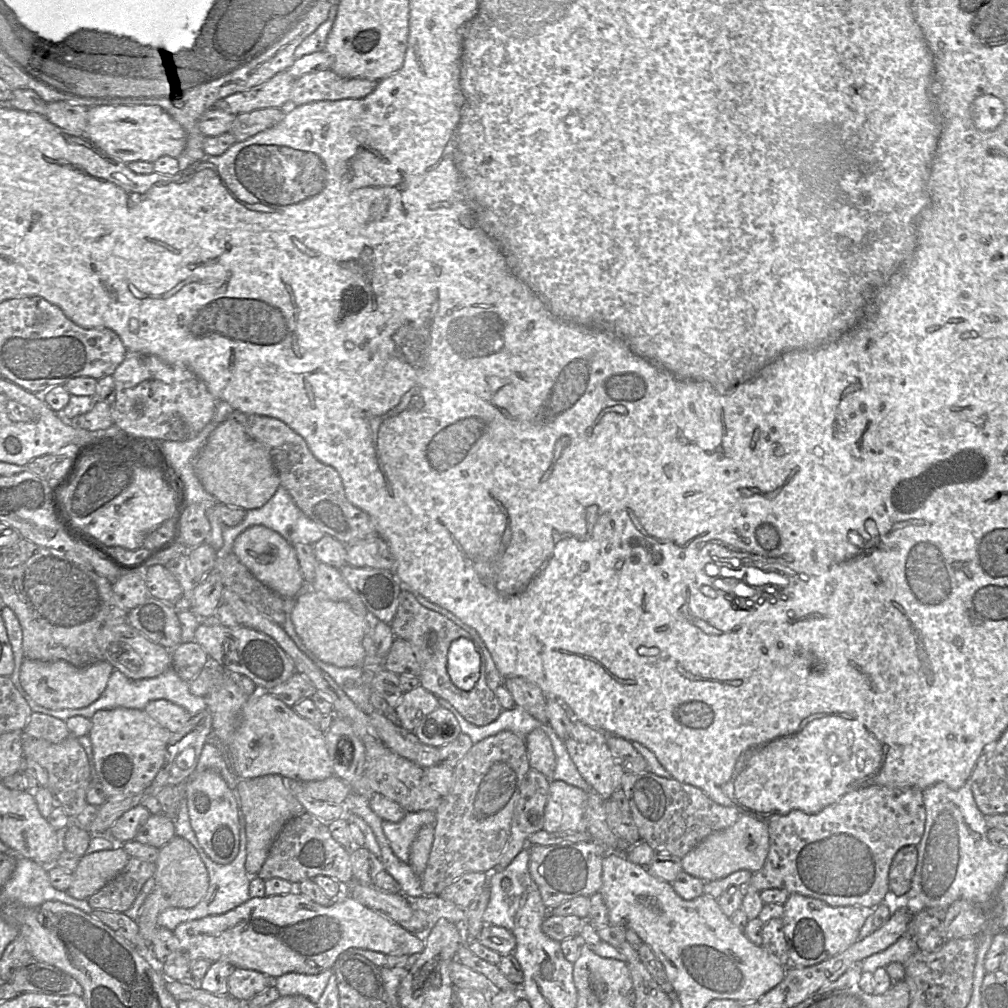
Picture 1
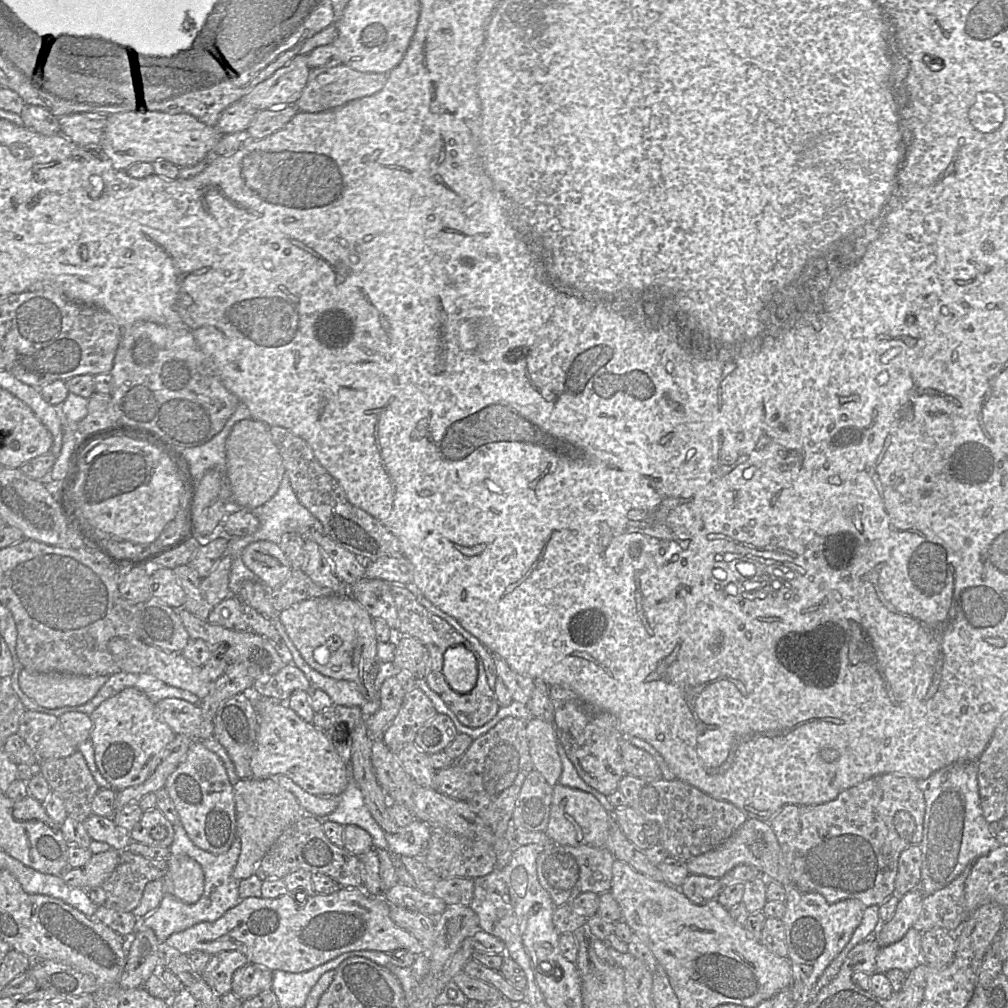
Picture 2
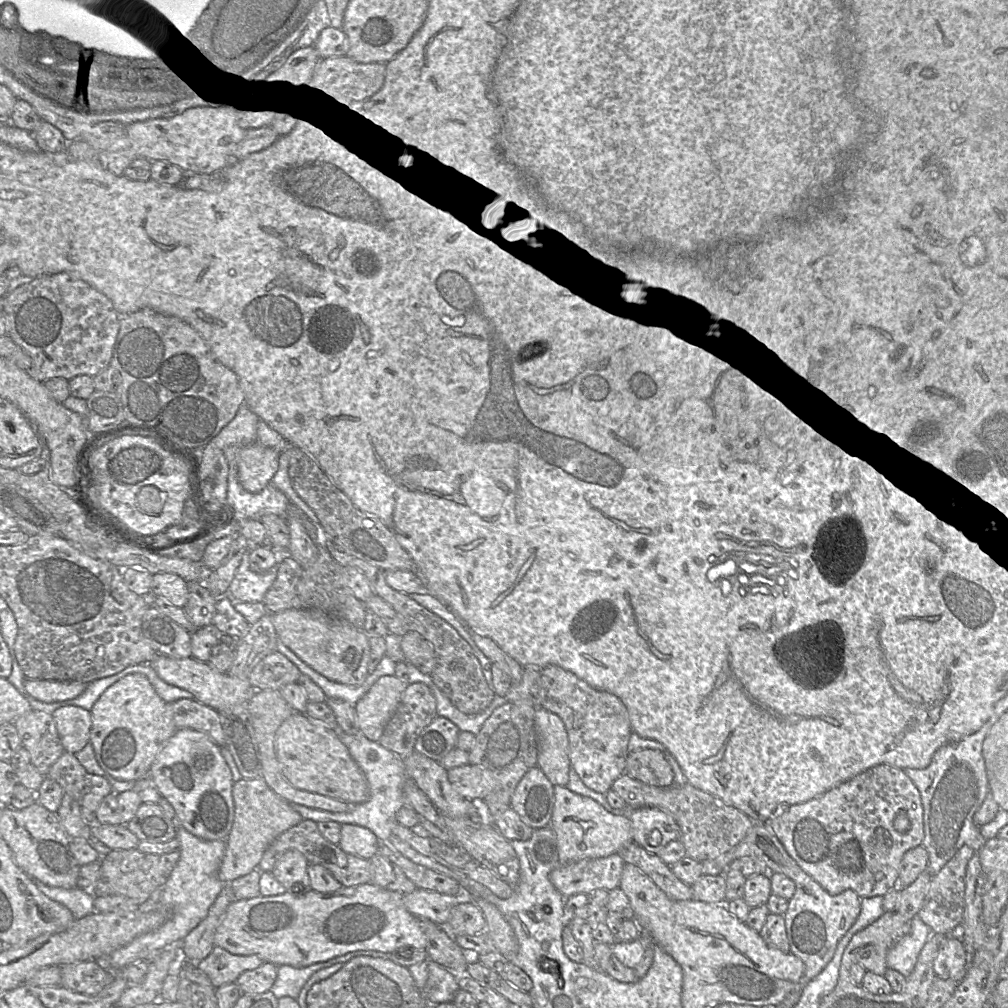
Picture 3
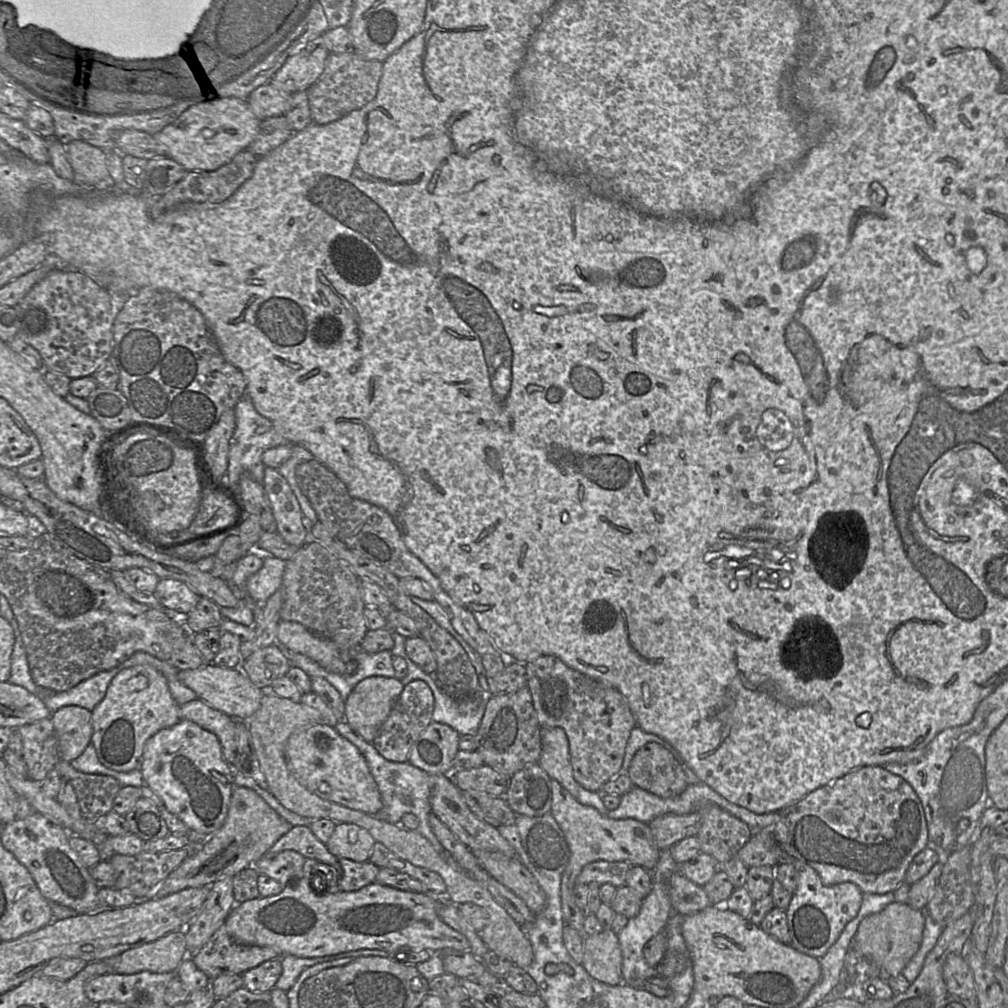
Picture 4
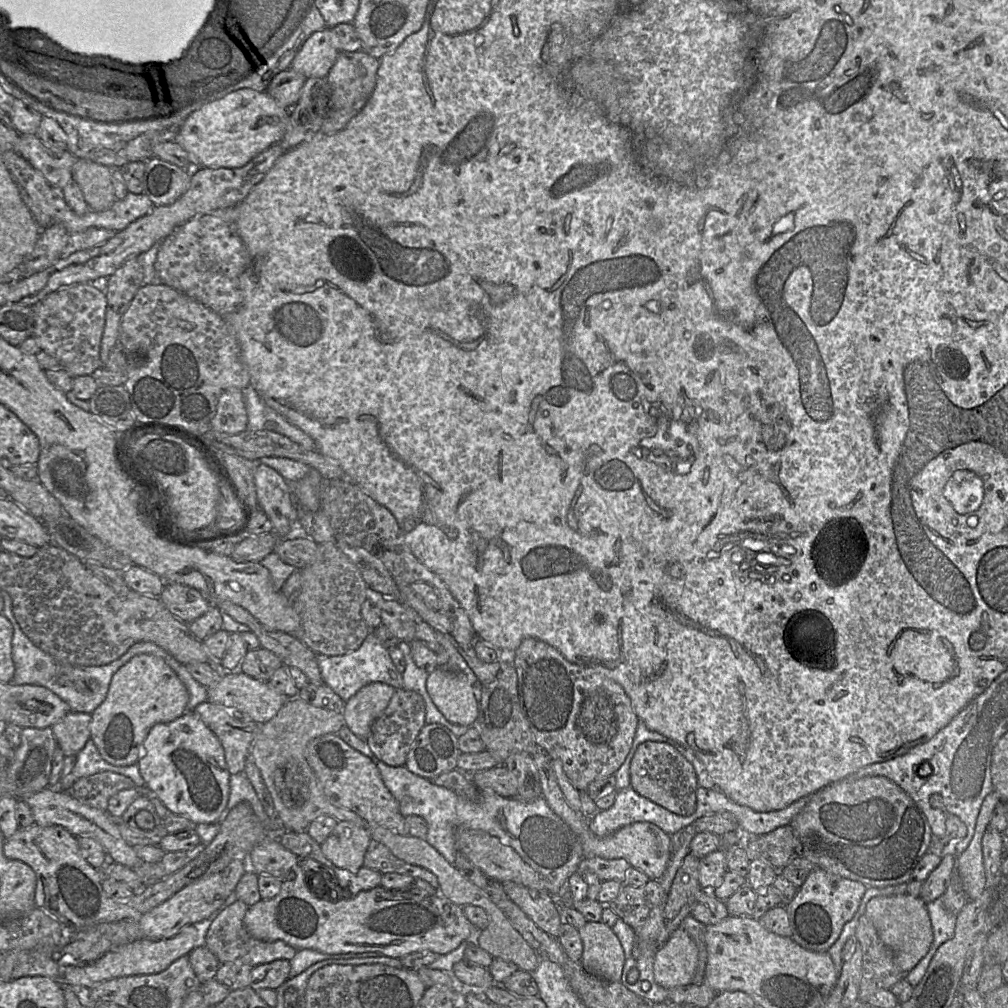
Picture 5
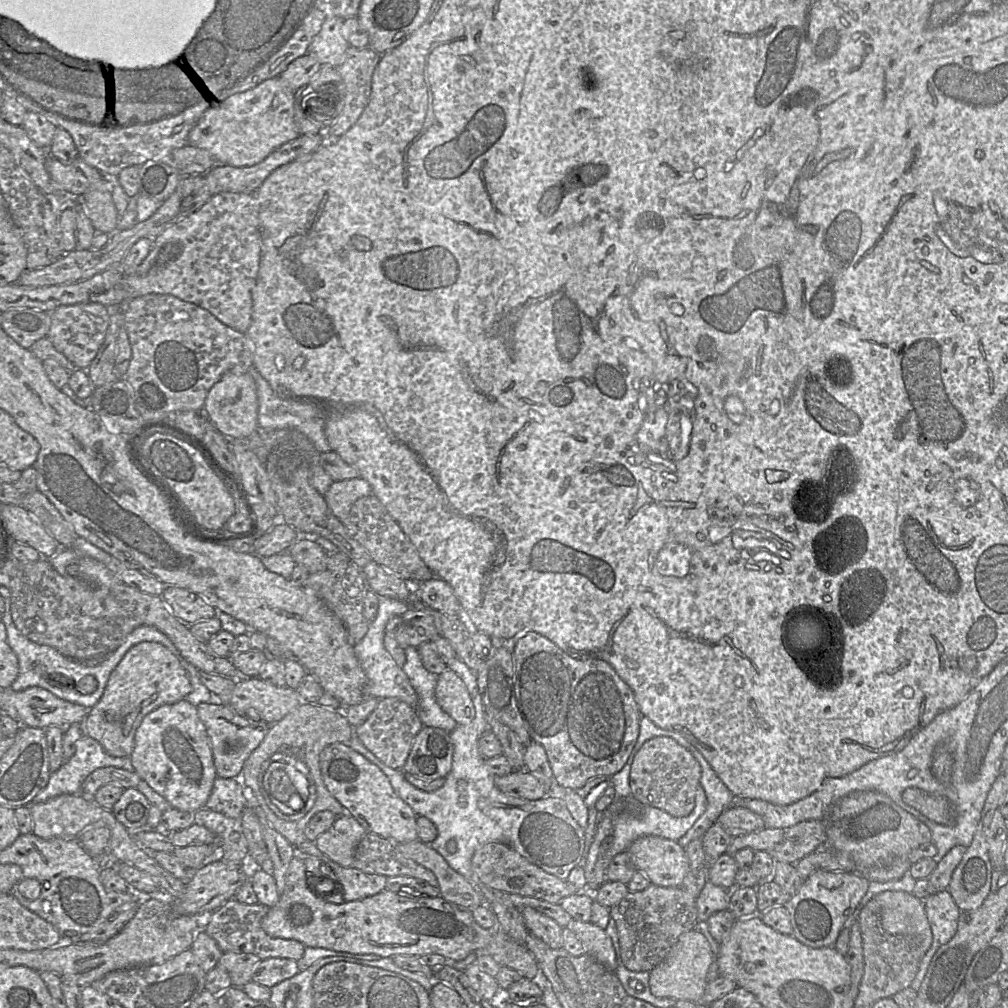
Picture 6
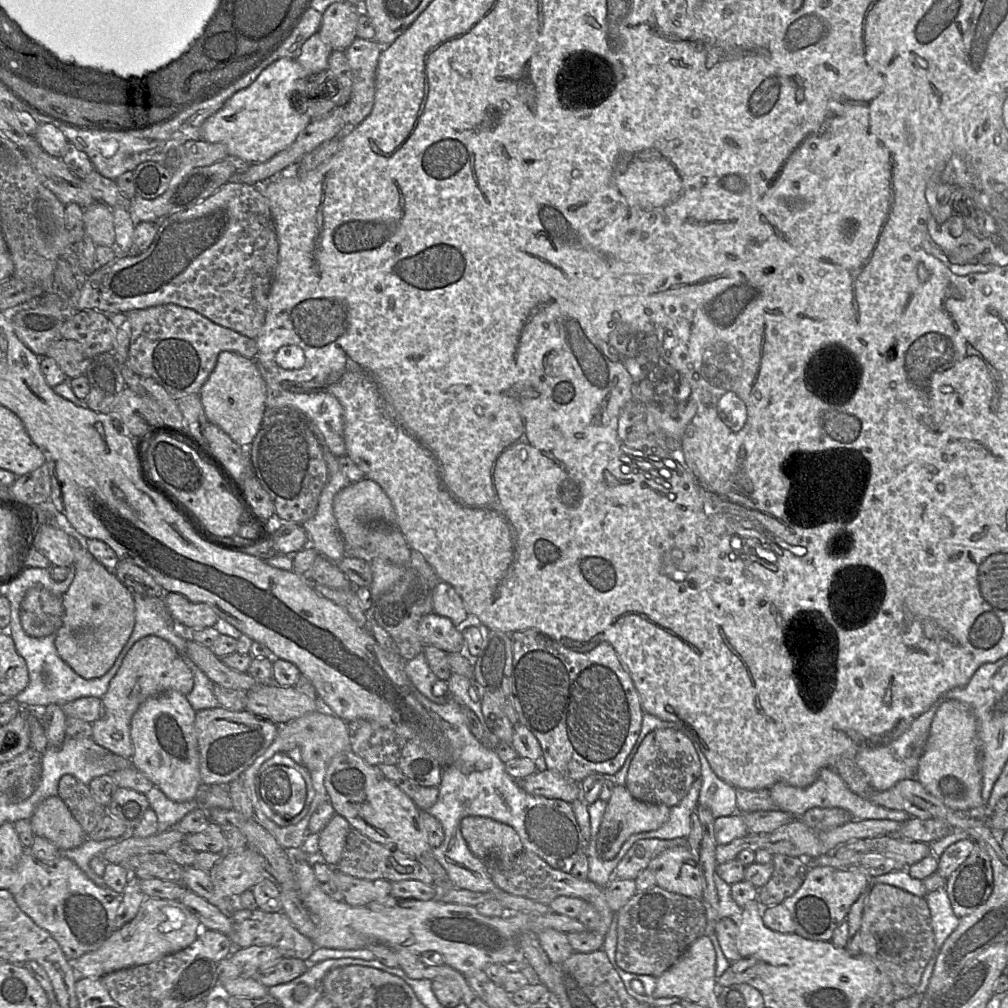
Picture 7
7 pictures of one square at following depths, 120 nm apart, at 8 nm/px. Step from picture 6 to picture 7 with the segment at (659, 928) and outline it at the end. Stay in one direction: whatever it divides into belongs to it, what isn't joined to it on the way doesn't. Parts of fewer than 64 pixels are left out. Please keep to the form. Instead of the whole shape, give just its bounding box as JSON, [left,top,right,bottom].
[617,884,707,976]

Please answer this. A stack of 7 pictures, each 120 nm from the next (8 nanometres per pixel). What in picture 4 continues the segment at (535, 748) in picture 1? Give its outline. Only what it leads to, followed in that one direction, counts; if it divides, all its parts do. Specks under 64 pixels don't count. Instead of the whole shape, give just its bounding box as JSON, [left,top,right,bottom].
[539,727,579,799]

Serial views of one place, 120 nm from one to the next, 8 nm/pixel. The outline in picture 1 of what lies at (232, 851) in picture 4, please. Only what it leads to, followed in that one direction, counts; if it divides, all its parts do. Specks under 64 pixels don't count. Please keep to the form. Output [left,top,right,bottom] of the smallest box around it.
[236,774,304,876]

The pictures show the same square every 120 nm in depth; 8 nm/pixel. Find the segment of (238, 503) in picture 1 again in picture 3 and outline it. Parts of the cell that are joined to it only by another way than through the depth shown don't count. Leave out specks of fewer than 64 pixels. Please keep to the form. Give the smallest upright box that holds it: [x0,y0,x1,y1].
[238,442,280,493]

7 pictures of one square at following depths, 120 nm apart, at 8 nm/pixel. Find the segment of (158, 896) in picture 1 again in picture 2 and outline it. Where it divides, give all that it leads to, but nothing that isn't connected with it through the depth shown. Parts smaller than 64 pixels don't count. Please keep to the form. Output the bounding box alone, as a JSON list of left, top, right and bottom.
[120,854,205,989]

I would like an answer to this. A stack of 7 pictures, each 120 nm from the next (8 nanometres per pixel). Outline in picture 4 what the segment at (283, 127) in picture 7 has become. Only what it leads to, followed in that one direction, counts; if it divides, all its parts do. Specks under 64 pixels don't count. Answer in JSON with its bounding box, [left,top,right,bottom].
[153,97,260,171]

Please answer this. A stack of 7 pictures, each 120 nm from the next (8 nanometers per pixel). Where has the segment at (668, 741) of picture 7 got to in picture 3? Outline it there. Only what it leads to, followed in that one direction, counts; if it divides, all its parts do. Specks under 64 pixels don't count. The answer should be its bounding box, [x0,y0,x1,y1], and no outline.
[625,748,674,786]

